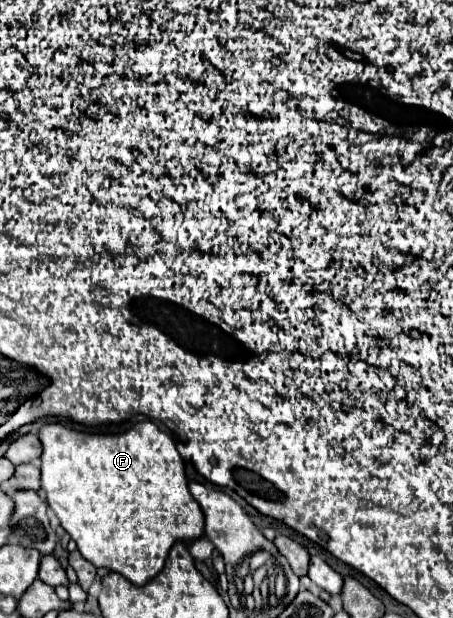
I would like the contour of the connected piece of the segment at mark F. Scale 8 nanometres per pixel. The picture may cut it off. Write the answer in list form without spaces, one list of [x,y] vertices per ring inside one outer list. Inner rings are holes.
[[[153,421],[135,423],[119,435],[73,431],[61,423],[51,423],[39,431],[39,439],[43,443],[41,489],[47,493],[47,503],[59,517],[61,527],[75,539],[81,555],[95,567],[113,569],[133,585],[145,585],[163,569],[175,543],[191,543],[203,537],[205,517],[189,493],[185,465],[175,439],[163,433]]]

